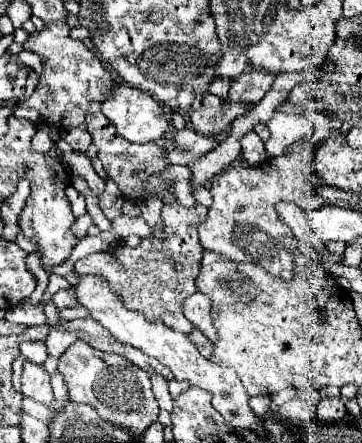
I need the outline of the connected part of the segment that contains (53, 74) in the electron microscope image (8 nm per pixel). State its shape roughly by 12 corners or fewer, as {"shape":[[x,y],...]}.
{"shape":[[49,22],[23,44],[43,62],[37,110],[59,130],[85,124],[117,82],[99,56]]}

